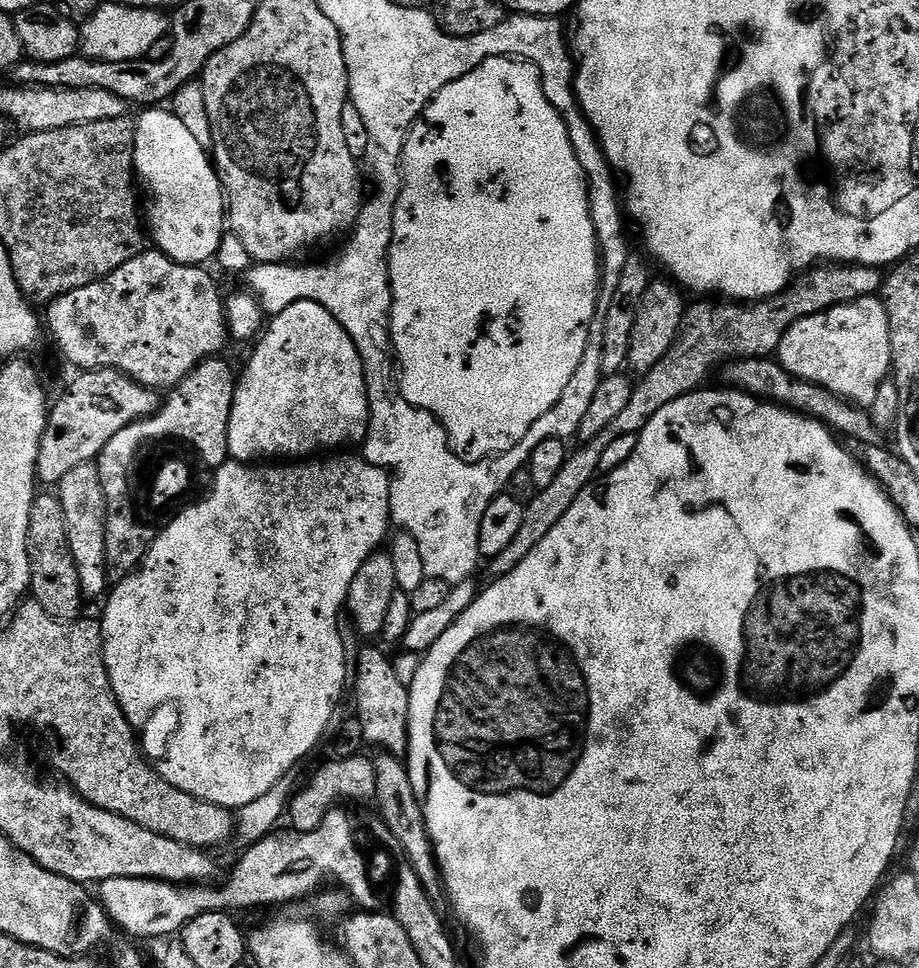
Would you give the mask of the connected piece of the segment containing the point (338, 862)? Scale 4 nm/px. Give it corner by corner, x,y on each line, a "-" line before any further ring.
340,806
332,808
314,830
277,830
257,844
247,845
221,888
208,888
212,886
203,883
171,884
146,878
110,878
100,881
98,899
104,905
109,921
119,931
121,928
140,940
175,937
187,924
194,922
198,914
236,910
232,908
264,908
267,904
288,904
291,900
312,898
327,885
324,884
327,880
332,879
340,883
337,885
355,903
357,900
361,904
361,909
375,909
376,892
368,877
368,864
364,861
363,850
356,845
358,828
352,825
344,810

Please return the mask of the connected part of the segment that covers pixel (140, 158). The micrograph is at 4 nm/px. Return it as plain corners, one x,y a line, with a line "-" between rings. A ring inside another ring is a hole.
150,108
146,111
141,117
137,119
136,126
136,138
135,138
135,173
140,177
142,176
143,180
140,181
140,186
144,195
146,196
146,202
144,201
144,214
146,217
146,222
150,231
150,236
152,236
156,242
155,247
164,253
165,256
170,257
173,261
180,264
194,264
197,266
203,265
204,261
211,261
220,248
221,238
226,234
226,201
223,196
223,188
220,184
220,177
217,175
215,170
215,165
212,164
209,153
207,149
204,149
195,141
190,133
190,130
187,129
178,117
174,115
169,109
166,108

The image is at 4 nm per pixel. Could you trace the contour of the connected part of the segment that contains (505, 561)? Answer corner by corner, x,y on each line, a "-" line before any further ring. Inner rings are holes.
824,262
797,276
783,292
768,300
748,302
743,306
724,302
721,308
716,304
706,305
700,312
700,320
704,324
685,323
674,346
670,346
666,358
662,358
662,362
658,362
654,370
639,377
638,383
632,389
630,402
623,408
622,414
618,414
618,418
614,418
614,422
610,422
610,426
606,426
606,430
598,434
598,438
581,443
581,448
577,452
575,449
569,455
562,470
554,477
554,482
539,489
534,499
524,504
522,530
518,530
518,538
514,538
514,542
510,542
510,546
506,546
502,554
491,557
491,575
499,578
514,570
514,566
518,566
518,562
522,562
522,558
526,558
526,554
530,554
530,550
534,550
534,546
538,546
538,542
542,542
542,538
546,538
546,534
550,534
550,530
554,530
554,526
562,522
562,514
566,514
566,510
574,506
578,494
582,494
582,490
586,490
586,486
597,479
602,454
606,451
606,446
614,442
614,438
622,438
622,434
639,434
648,425
650,418
654,418
654,414
662,410
662,406
697,391
716,367
717,371
734,360
771,357
779,349
790,326
794,326
802,318
810,318
819,312
867,296
876,296
881,288
882,272
879,268
871,268
865,264

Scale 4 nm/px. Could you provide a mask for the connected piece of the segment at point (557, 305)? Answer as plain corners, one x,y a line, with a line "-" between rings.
491,56
480,61
480,65
471,68
466,75
450,82
428,103
423,116
408,130
408,140
404,143
404,159
402,161
402,187
400,200
396,204
394,214
394,238
390,246
390,282
392,283
392,347
394,359
398,365
398,383
400,393
410,402
410,406
421,408
439,420
440,425
448,431
448,442
452,446
458,458
462,458
467,464
477,464
479,460
487,460
510,451
522,438
526,438
526,430
546,414
546,410
553,408
562,398
562,390
570,386
570,378
574,378
574,370
582,362
588,345
588,332
592,329
596,316
596,303
600,300
600,242
596,238
594,222
592,221
592,204
588,201
588,179
584,177
582,166
574,152
574,146
570,142
568,127
564,125
564,119
558,114
558,110
550,102
550,98
544,93
544,79
540,77
540,71
530,61
513,58
511,56

